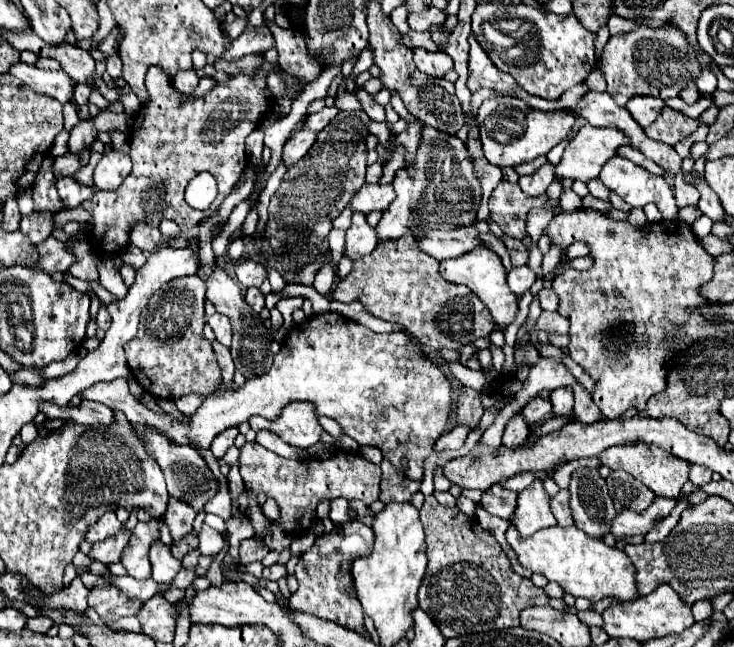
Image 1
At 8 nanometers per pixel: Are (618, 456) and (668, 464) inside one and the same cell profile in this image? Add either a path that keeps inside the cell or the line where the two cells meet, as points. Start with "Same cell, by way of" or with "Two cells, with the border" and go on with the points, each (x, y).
Same cell, by way of (644, 469)

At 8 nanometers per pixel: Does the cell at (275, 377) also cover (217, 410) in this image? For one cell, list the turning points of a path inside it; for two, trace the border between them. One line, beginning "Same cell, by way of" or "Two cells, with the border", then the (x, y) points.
Same cell, by way of (250, 397)

